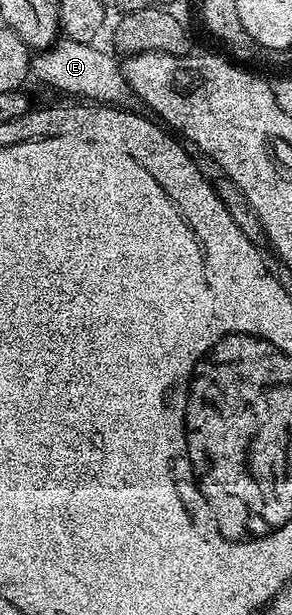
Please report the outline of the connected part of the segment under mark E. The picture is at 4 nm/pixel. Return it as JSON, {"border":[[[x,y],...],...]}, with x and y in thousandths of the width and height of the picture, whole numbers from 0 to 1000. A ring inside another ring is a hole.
{"border":[[[195,65],[161,78],[140,80],[137,88],[106,96],[103,120],[113,128],[154,133],[164,140],[182,140],[192,146],[209,146],[219,153],[250,153],[260,159],[305,159],[298,164],[315,169],[425,169],[445,159],[438,137],[425,128],[425,117],[408,99],[394,101],[356,81],[339,81],[339,73],[308,68],[236,68],[229,65]]]}

